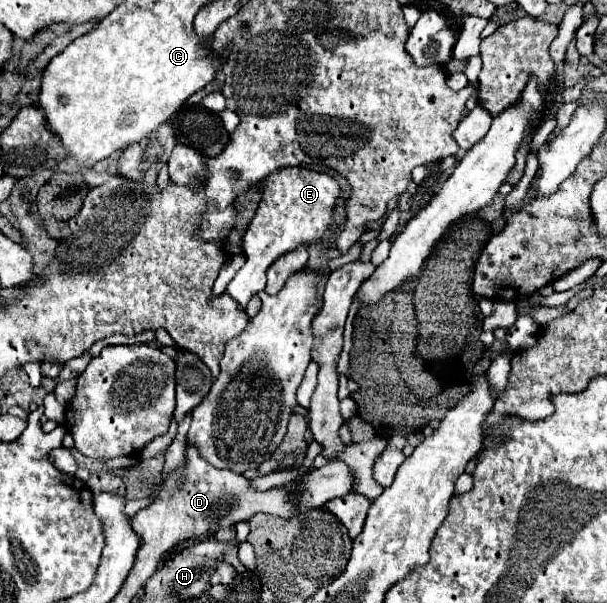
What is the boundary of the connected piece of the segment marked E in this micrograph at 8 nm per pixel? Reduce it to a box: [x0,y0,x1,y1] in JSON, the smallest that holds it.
[226,167,340,309]

